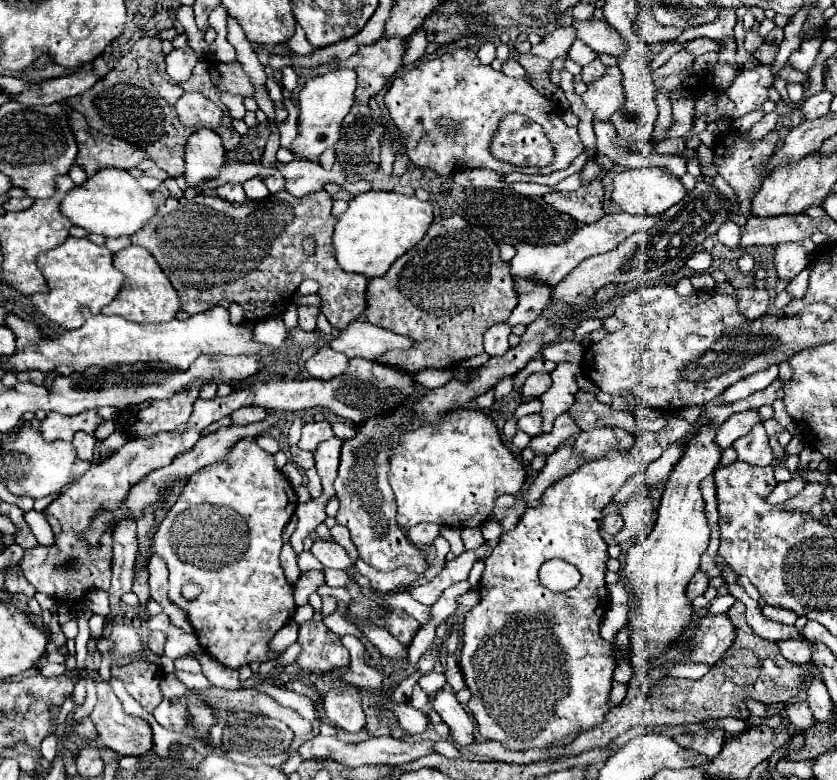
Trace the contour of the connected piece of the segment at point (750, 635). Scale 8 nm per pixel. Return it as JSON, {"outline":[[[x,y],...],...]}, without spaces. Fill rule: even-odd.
{"outline":[[[740,600],[734,602],[726,616],[736,626],[736,640],[732,648],[728,648],[728,652],[700,680],[666,678],[664,682],[654,684],[646,698],[646,720],[642,720],[644,726],[680,726],[724,716],[746,718],[746,696],[752,696],[764,704],[780,704],[788,702],[800,692],[804,680],[808,680],[808,664],[790,664],[784,660],[776,642],[756,636],[756,632],[752,632],[752,628],[746,624],[746,608]],[[672,698],[676,698],[676,708],[672,708]]]}

